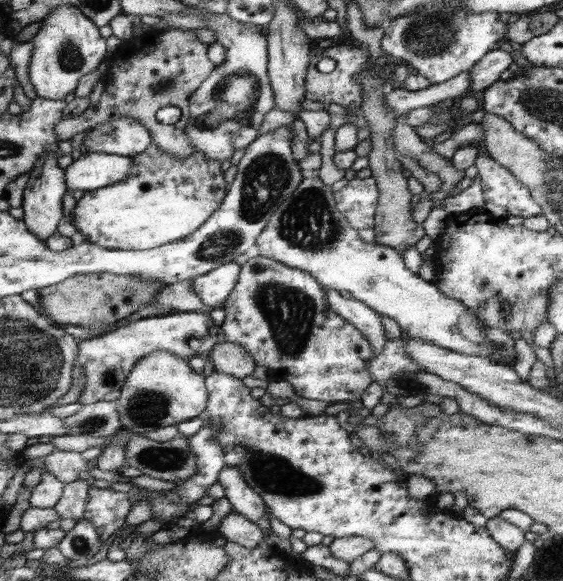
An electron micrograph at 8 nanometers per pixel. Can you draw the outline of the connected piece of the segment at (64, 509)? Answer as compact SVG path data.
M86 473L82 474L77 477L77 480L64 485L62 497L54 506L60 519L79 521L84 518L83 515L88 502L88 491L91 489L87 479L88 476Z

